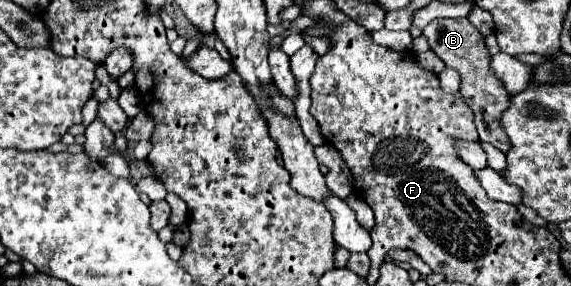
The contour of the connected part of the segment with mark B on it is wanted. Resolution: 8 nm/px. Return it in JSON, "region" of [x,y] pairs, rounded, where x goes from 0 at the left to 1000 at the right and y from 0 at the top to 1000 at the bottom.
{"region":[[[765,63],[741,98],[741,126],[751,140],[755,175],[783,231],[807,252],[807,336],[832,392],[832,441],[842,497],[856,497],[884,538],[895,503],[888,497],[888,469],[881,469],[881,441],[874,441],[874,413],[881,385],[888,385],[895,329],[888,329],[888,315],[881,315],[881,287],[860,259],[860,189],[853,182],[849,133],[818,63]]]}

